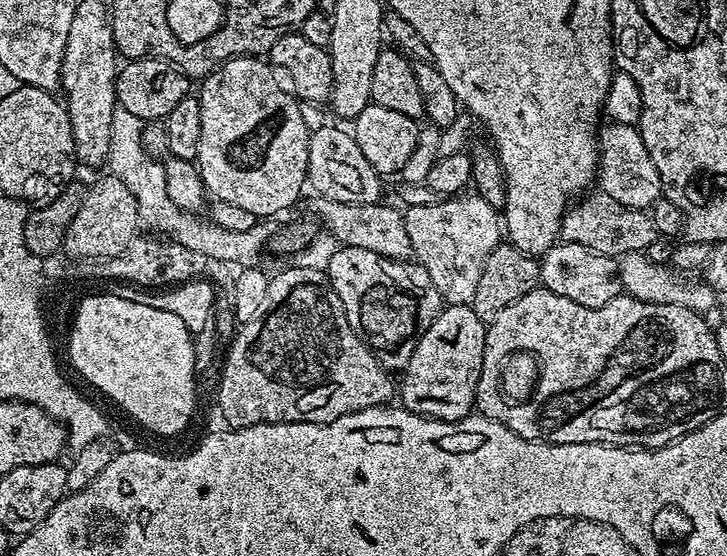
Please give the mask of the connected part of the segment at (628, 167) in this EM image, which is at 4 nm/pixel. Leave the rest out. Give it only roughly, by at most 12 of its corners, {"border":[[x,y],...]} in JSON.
{"border":[[639,127],[599,133],[598,184],[622,206],[651,209],[658,166]]}

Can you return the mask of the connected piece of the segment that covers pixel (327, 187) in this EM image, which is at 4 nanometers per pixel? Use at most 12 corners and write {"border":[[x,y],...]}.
{"border":[[309,133],[308,179],[328,201],[374,204],[383,179],[355,135]]}

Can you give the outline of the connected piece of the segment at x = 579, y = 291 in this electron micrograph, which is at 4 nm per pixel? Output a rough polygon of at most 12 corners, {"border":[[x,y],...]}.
{"border":[[557,242],[540,284],[578,306],[624,292],[615,256]]}

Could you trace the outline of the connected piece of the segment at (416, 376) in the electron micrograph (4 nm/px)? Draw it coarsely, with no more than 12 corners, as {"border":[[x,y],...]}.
{"border":[[450,304],[402,369],[398,400],[431,420],[473,411],[486,321]]}

